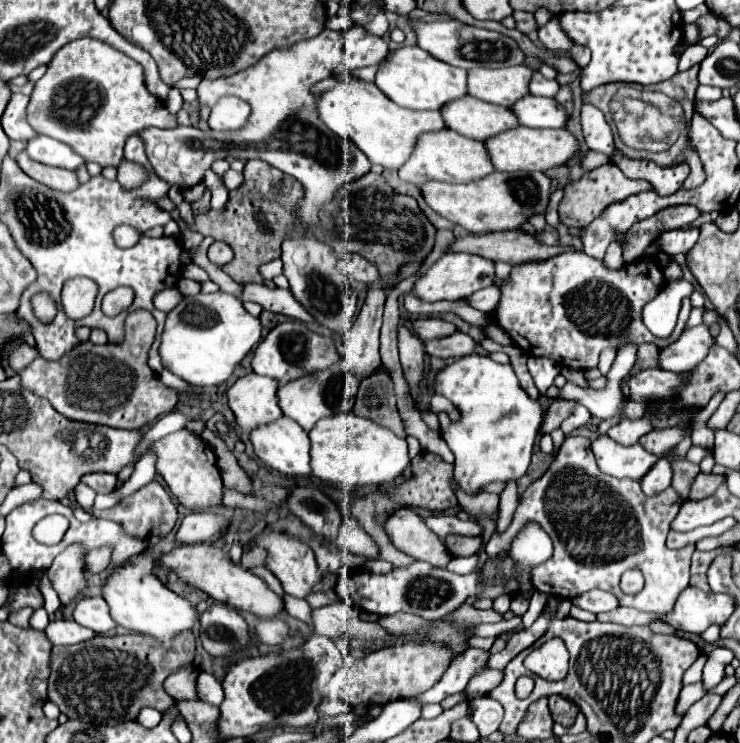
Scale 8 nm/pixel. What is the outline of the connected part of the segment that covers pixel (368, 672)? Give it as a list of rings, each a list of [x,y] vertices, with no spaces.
[[[440,643],[426,645],[396,645],[390,649],[376,651],[374,655],[366,655],[364,659],[354,661],[348,667],[342,667],[336,673],[336,683],[332,691],[336,697],[348,707],[358,707],[360,703],[380,705],[384,707],[390,701],[406,699],[428,691],[448,669],[452,659],[452,649]]]

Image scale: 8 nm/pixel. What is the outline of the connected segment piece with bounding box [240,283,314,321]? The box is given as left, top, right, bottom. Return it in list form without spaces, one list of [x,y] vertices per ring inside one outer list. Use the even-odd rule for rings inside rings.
[[[242,283],[242,301],[256,301],[262,305],[262,309],[280,313],[292,319],[300,321],[314,321],[306,309],[292,297],[288,289],[278,289],[278,287],[268,287],[264,283]]]

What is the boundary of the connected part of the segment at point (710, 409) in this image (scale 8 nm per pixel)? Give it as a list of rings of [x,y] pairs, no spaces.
[[[724,395],[712,397],[710,403],[708,403],[708,407],[706,407],[704,411],[700,411],[698,417],[692,421],[692,429],[694,429],[694,431],[692,431],[692,443],[694,443],[694,445],[704,447],[704,445],[712,445],[712,443],[714,443],[714,433],[706,427],[706,421],[708,421],[710,415],[716,411],[716,407],[720,405],[722,399],[724,399]]]

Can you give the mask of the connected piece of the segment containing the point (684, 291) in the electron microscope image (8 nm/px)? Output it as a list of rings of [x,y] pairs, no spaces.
[[[684,279],[666,283],[666,287],[642,309],[642,321],[646,327],[653,328],[653,333],[659,338],[667,338],[674,331],[682,297],[690,297],[692,291],[692,283]]]

